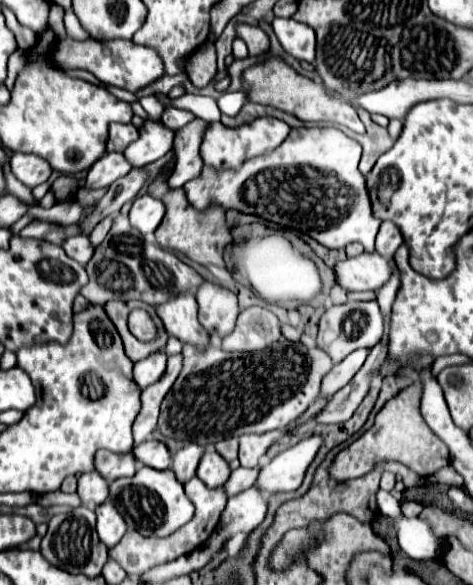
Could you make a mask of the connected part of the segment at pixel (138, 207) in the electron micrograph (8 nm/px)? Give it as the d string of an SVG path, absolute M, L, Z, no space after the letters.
M150 194L138 196L130 208L130 224L136 230L140 230L142 236L152 234L160 226L162 218L164 218L164 204L162 200Z

